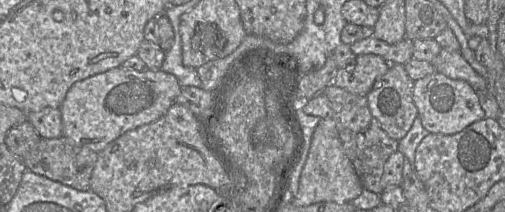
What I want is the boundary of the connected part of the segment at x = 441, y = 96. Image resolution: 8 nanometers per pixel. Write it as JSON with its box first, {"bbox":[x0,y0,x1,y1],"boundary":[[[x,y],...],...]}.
{"bbox":[413,72,485,135],"boundary":[[[438,72],[415,81],[413,102],[423,127],[432,134],[453,135],[485,118],[478,94],[467,82],[450,79]]]}

